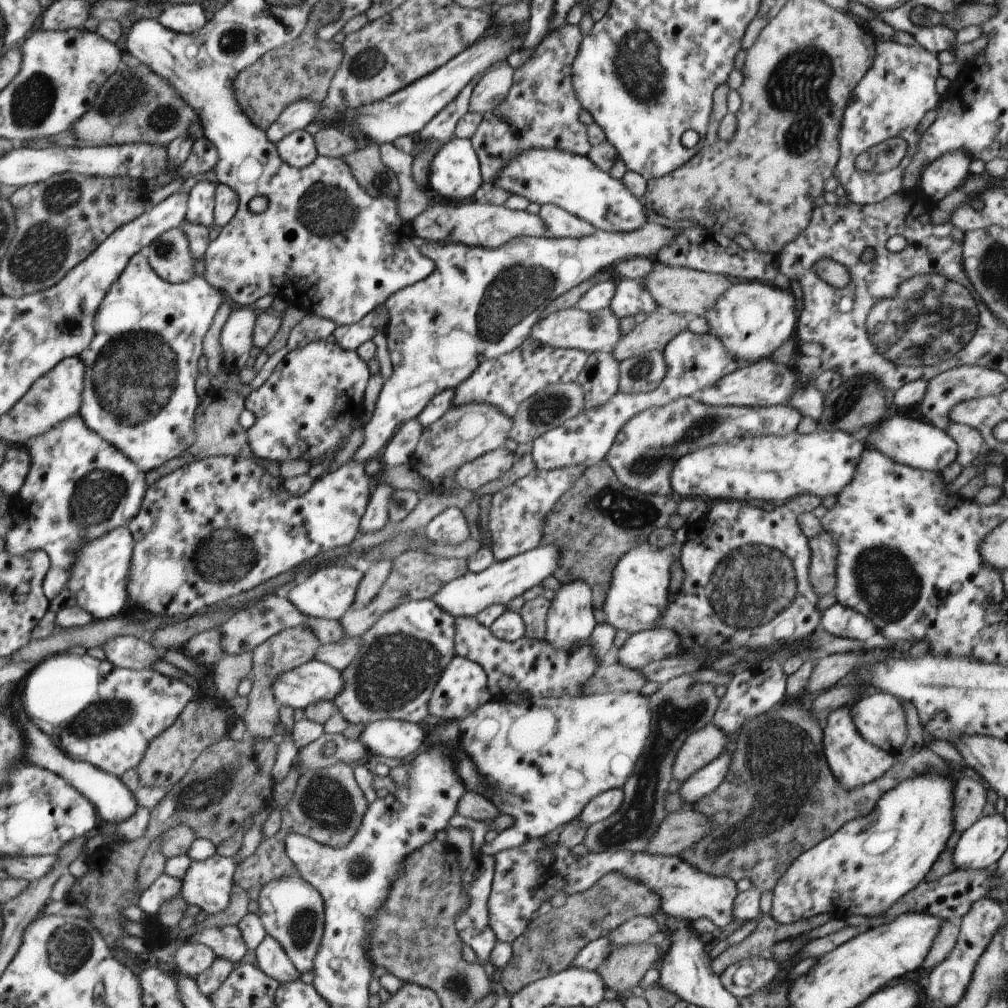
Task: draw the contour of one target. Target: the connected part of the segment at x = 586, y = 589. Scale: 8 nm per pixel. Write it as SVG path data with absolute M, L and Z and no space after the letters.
M570 580L561 584L554 593L547 614L545 640L554 644L554 648L573 648L580 642L586 642L597 625L594 619L592 588L582 580Z

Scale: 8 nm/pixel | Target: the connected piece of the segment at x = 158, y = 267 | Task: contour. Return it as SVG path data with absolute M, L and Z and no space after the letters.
M182 226L165 232L145 249L149 263L162 280L184 284L194 278L194 260L188 250L188 238Z

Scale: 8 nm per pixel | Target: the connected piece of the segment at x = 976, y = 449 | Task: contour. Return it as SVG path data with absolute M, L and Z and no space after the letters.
M950 422L946 426L947 433L952 436L952 440L958 444L958 464L963 467L971 465L974 458L978 458L986 448L983 436L977 432L976 428L958 422Z

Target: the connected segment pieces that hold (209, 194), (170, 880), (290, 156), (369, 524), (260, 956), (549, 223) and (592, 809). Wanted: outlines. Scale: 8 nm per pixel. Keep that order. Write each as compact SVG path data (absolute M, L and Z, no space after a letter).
M201 180L188 192L188 215L185 220L190 224L202 224L212 228L216 219L216 192L218 183Z
M164 872L141 893L137 905L142 909L142 912L146 912L148 916L154 916L166 900L172 900L174 896L178 896L181 888L181 880L168 876L168 874Z
M306 129L291 132L275 145L280 158L293 167L308 166L319 155L314 137Z
M379 483L367 500L366 512L360 519L359 534L371 533L389 526L390 498L394 488Z
M265 936L264 942L256 950L256 962L258 968L280 984L296 982L300 974L292 961L288 958L284 949L272 936Z
M543 204L539 216L551 236L556 238L582 238L595 231L595 228L576 215L555 204Z
M612 788L595 796L586 806L584 806L579 820L589 827L591 824L600 822L614 814L624 800L623 788Z

